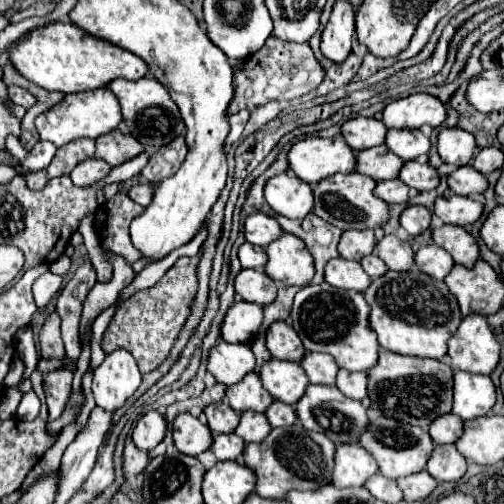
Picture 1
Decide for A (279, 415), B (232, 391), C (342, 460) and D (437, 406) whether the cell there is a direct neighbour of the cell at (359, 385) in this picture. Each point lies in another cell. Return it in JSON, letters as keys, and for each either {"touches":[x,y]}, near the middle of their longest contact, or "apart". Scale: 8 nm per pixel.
{"A":"apart","B":"apart","C":"apart","D":{"touches":[366,384]}}

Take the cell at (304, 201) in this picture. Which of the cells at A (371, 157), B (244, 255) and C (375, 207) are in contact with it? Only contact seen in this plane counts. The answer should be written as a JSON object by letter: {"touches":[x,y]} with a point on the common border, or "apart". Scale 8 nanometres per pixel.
{"A":"apart","B":"apart","C":{"touches":[313,199]}}

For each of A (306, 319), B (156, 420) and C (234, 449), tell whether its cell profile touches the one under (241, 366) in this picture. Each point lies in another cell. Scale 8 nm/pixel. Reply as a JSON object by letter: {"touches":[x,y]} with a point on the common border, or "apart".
{"A":"apart","B":"apart","C":"apart"}

